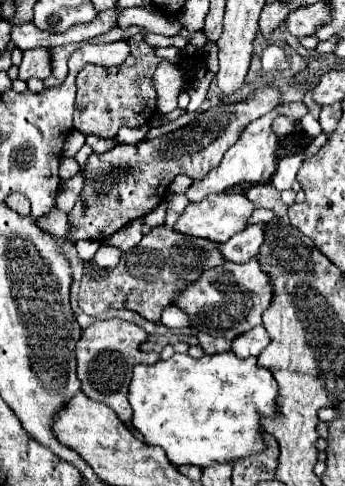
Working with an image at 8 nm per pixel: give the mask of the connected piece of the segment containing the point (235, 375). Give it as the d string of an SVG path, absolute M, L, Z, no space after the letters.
M226 351L226 353L216 353L216 355L204 355L200 359L194 359L190 355L180 355L180 353L174 353L170 359L166 361L158 361L154 365L136 365L134 371L132 371L132 383L128 387L128 401L132 405L132 427L136 427L142 435L144 435L144 441L146 445L156 445L156 447L162 447L166 451L166 457L170 459L170 463L174 463L176 467L180 465L196 465L196 467L208 467L210 463L218 461L218 463L226 463L226 461L238 461L246 455L256 455L260 451L264 451L264 441L260 439L260 419L262 417L274 417L276 415L276 399L278 395L278 387L276 387L276 381L274 377L270 375L268 369L264 367L258 367L256 365L256 357L248 357L248 359L238 359L232 351Z

